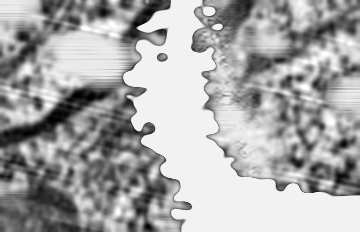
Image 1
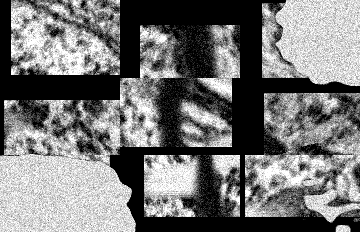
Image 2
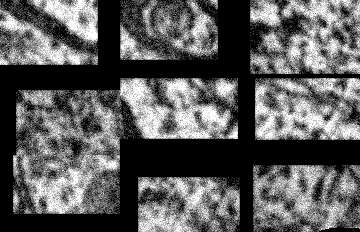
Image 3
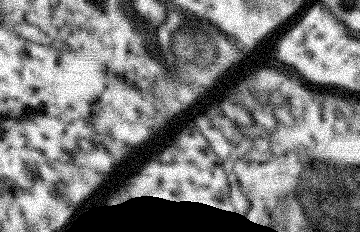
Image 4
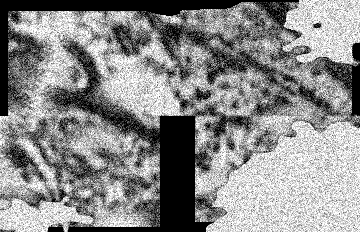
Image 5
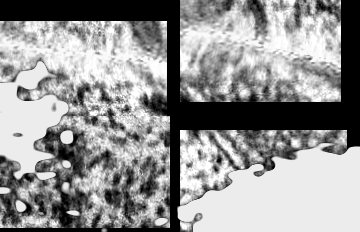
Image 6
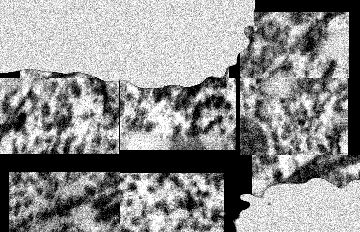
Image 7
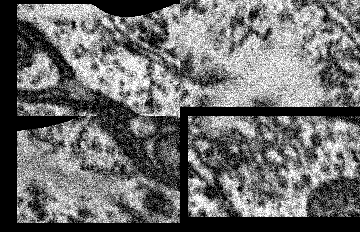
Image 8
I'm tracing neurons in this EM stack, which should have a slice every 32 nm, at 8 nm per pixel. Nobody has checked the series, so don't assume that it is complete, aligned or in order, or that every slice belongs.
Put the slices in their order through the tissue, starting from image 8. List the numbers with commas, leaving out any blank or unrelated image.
8, 7, 6, 1, 3, 4, 2, 5

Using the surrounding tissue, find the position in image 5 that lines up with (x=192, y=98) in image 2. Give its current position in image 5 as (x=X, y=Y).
(x=105, y=112)

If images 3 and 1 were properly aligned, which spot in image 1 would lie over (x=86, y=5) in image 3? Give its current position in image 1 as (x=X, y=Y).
(x=33, y=88)

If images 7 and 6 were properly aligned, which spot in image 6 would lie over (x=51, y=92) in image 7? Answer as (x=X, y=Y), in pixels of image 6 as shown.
(x=215, y=172)

